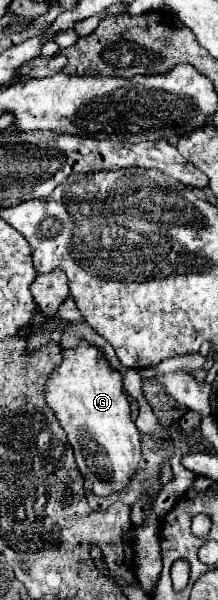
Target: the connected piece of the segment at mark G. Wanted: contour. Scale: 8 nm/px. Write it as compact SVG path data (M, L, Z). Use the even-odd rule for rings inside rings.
M87 341L65 349L61 365L47 379L45 401L65 429L77 467L87 477L93 493L107 497L125 489L141 461L139 429L131 421L131 407L123 393L123 377L109 365L101 349Z

